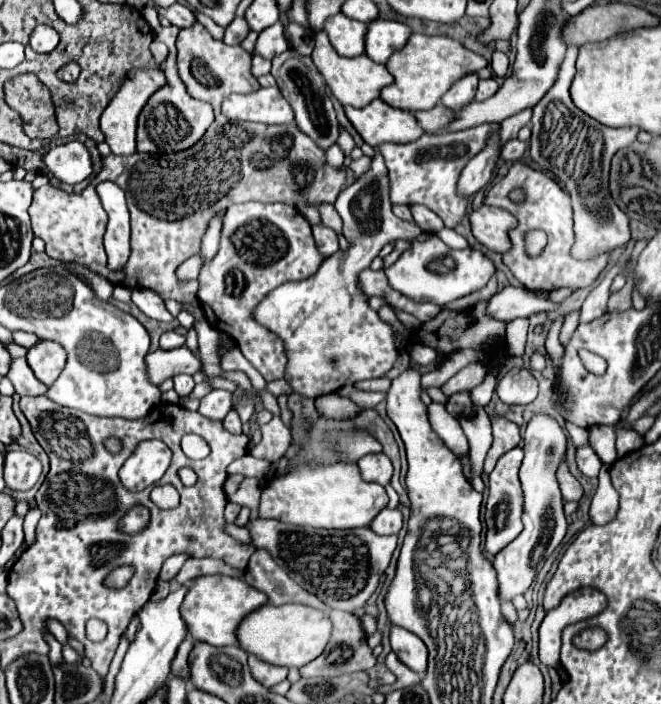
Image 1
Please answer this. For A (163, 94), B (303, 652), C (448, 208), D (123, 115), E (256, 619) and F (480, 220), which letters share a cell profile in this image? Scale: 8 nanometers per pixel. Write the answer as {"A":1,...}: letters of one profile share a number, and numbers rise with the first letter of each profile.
{"A":1,"B":2,"C":3,"D":4,"E":2,"F":5}

